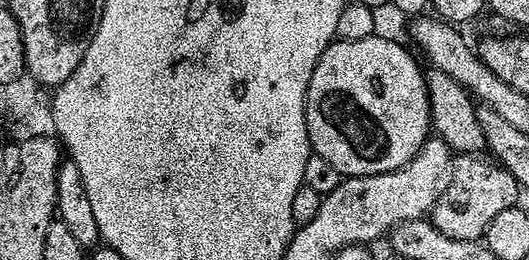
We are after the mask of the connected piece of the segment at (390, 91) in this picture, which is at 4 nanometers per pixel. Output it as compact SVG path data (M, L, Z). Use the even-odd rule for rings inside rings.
M382 34L357 42L336 39L321 54L313 78L309 78L305 118L312 153L337 166L340 177L372 176L404 168L432 131L424 69L419 69L418 62L397 41Z

